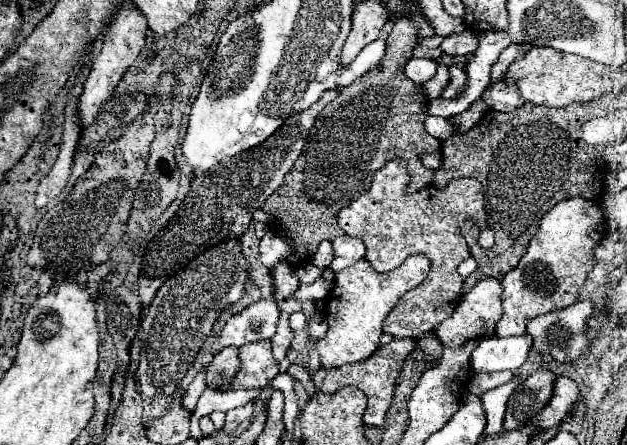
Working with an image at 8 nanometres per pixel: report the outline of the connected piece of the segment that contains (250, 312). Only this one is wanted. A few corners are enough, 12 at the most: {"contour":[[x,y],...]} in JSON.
{"contour":[[273,298],[231,316],[213,344],[271,340],[277,326]]}

